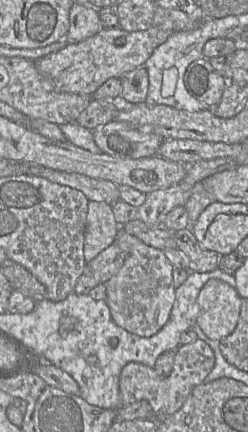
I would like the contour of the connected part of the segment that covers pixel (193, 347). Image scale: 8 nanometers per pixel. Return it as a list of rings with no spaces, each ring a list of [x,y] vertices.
[[[201,339],[176,349],[173,369],[168,377],[161,377],[154,367],[137,362],[126,364],[119,378],[120,406],[126,406],[140,400],[149,402],[154,416],[170,416],[178,411],[192,390],[205,382],[215,364],[215,355],[211,347]]]

